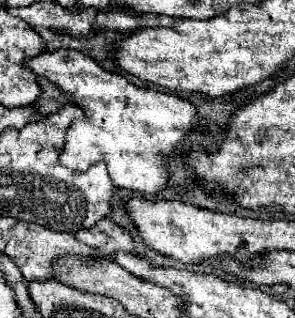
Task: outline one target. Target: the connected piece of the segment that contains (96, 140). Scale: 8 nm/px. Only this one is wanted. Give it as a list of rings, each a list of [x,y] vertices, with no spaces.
[[[70,48],[44,52],[28,60],[28,68],[54,82],[60,90],[68,92],[86,114],[84,120],[74,120],[66,130],[66,144],[60,164],[86,172],[88,166],[104,160],[112,182],[142,198],[154,198],[168,186],[168,158],[174,156],[176,144],[186,142],[192,132],[212,138],[212,134],[198,130],[198,110],[190,100],[176,94],[134,86],[122,74],[104,70],[84,52]]]

